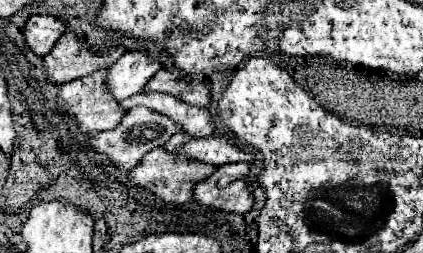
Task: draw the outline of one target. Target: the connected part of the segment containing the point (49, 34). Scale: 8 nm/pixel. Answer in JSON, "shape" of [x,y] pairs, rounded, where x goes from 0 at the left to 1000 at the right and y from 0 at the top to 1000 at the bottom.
{"shape":[[[73,63],[59,111],[59,158],[78,206],[106,221],[125,198],[144,134],[154,134],[158,103],[149,79],[130,63]]]}

